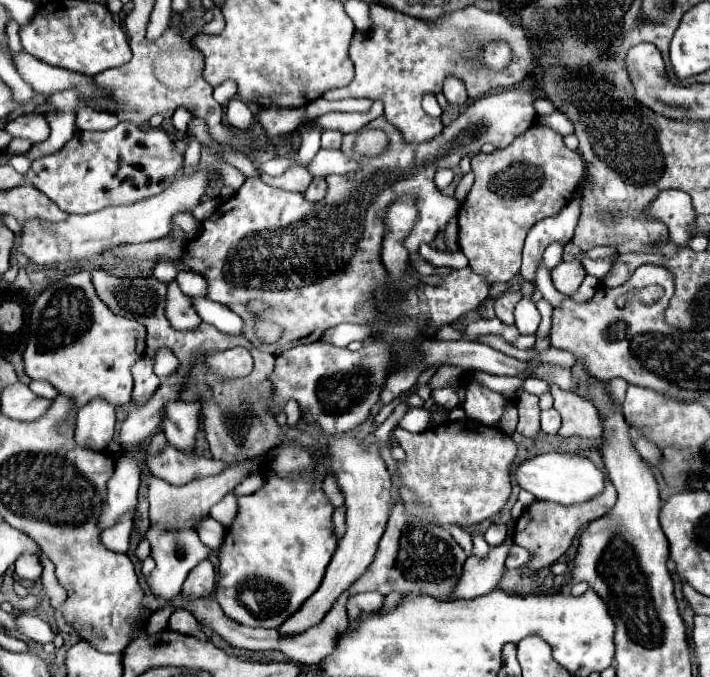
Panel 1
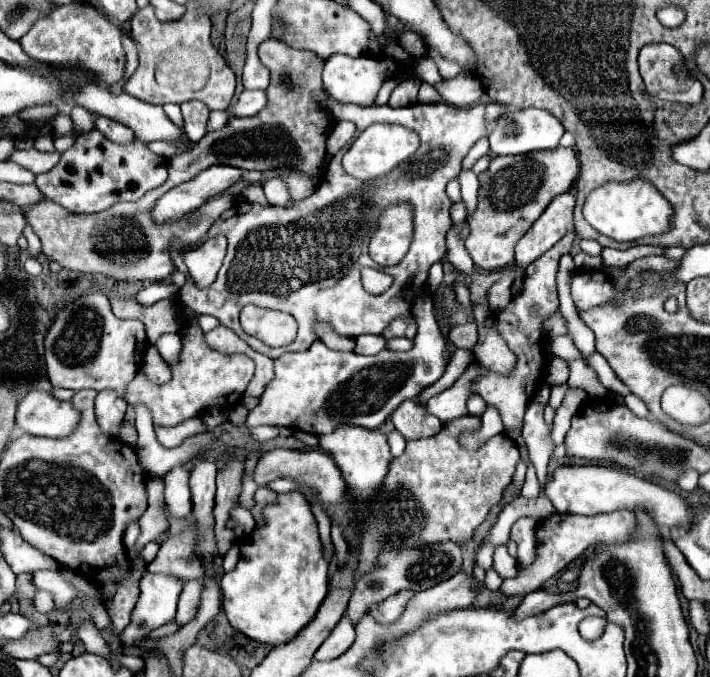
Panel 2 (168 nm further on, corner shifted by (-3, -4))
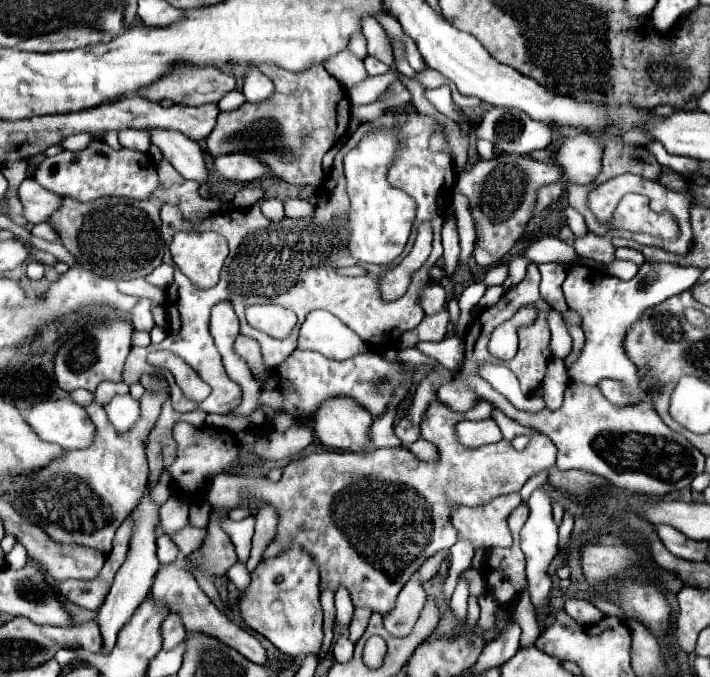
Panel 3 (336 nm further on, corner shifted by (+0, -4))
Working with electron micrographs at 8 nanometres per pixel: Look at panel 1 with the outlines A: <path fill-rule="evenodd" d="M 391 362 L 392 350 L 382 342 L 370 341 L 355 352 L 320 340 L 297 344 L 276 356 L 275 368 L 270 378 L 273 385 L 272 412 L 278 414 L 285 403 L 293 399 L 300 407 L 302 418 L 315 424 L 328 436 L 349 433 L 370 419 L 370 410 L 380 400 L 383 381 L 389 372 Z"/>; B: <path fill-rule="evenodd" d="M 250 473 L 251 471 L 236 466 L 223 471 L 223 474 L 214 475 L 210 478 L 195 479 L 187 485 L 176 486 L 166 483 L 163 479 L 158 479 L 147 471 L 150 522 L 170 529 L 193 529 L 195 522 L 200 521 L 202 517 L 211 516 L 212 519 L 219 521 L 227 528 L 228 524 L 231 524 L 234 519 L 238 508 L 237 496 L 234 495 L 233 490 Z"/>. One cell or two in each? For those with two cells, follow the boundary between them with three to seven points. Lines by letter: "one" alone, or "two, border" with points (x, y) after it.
A: one
B: two, border (232, 492), (228, 492), (216, 501), (207, 511), (208, 515)

